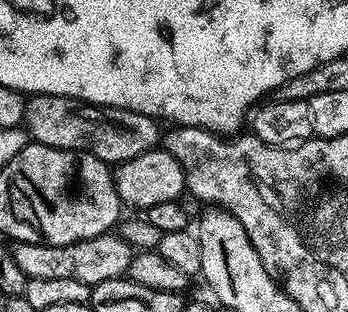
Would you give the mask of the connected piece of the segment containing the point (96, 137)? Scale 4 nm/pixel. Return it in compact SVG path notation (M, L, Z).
M33 94L26 102L24 125L29 136L39 145L92 152L109 165L119 165L144 154L162 139L161 124L155 118L127 109L89 105L62 96Z

